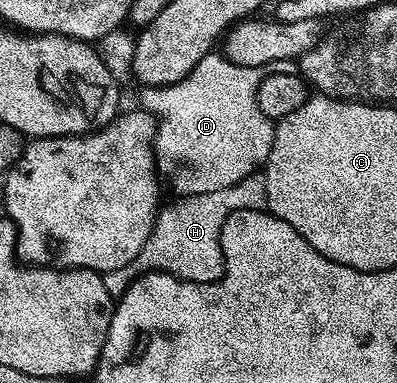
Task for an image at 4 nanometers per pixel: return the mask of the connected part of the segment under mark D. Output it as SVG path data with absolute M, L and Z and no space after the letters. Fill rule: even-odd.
M226 58L212 59L198 62L186 82L165 88L145 87L140 96L139 107L152 113L158 121L154 141L157 173L167 187L169 184L176 191L177 197L210 194L210 190L226 190L226 186L242 182L242 178L263 169L274 142L276 124L258 110L256 97L258 86L266 74L265 69L240 66Z

